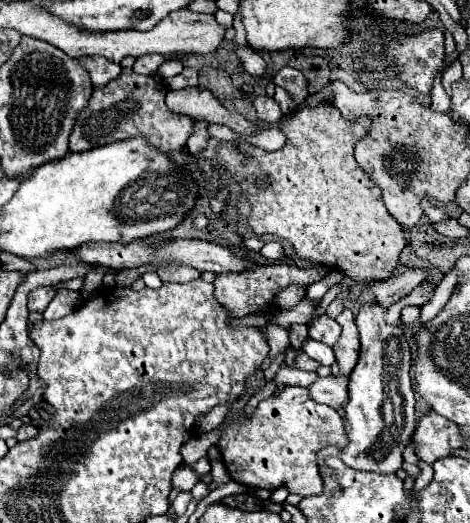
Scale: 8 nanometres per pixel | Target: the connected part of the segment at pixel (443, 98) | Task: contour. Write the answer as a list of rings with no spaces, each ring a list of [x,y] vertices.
[[[442,73],[434,79],[434,85],[432,85],[432,91],[430,91],[430,97],[432,97],[432,109],[438,109],[440,113],[448,113],[448,105],[450,105],[450,97],[448,93],[444,91],[442,87]]]

